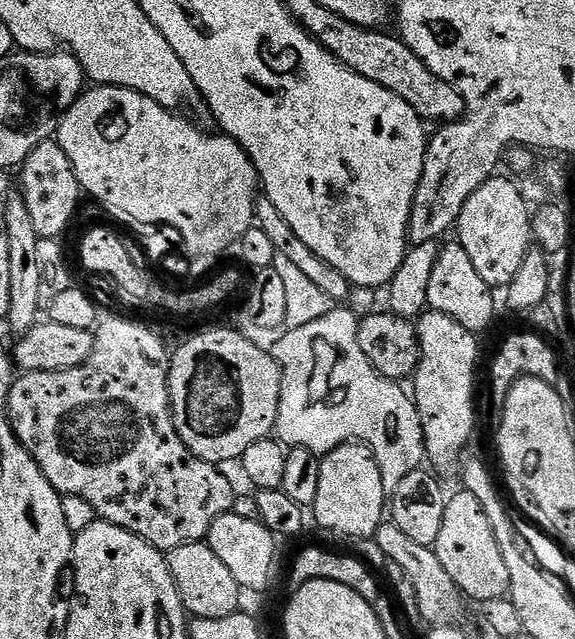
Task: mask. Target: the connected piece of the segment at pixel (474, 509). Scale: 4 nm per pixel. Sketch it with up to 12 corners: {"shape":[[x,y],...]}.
{"shape":[[476,495],[447,496],[432,548],[481,603],[509,594],[508,566]]}

